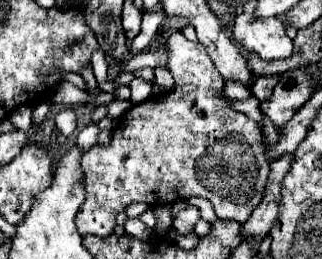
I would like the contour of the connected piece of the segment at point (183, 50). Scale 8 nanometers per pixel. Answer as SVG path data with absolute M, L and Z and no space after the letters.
M173 33L167 41L167 49L167 69L173 73L175 89L151 97L145 103L133 105L115 125L111 143L107 147L91 147L81 159L87 191L85 203L79 207L75 219L77 231L81 235L111 235L117 213L125 211L127 205L137 201L147 203L149 207L159 207L195 195L211 201L219 219L245 223L263 197L263 189L269 175L269 163L265 159L265 143L261 141L259 125L247 115L233 111L219 97L223 93L223 77L211 63L201 43L191 43L183 37L183 33Z

